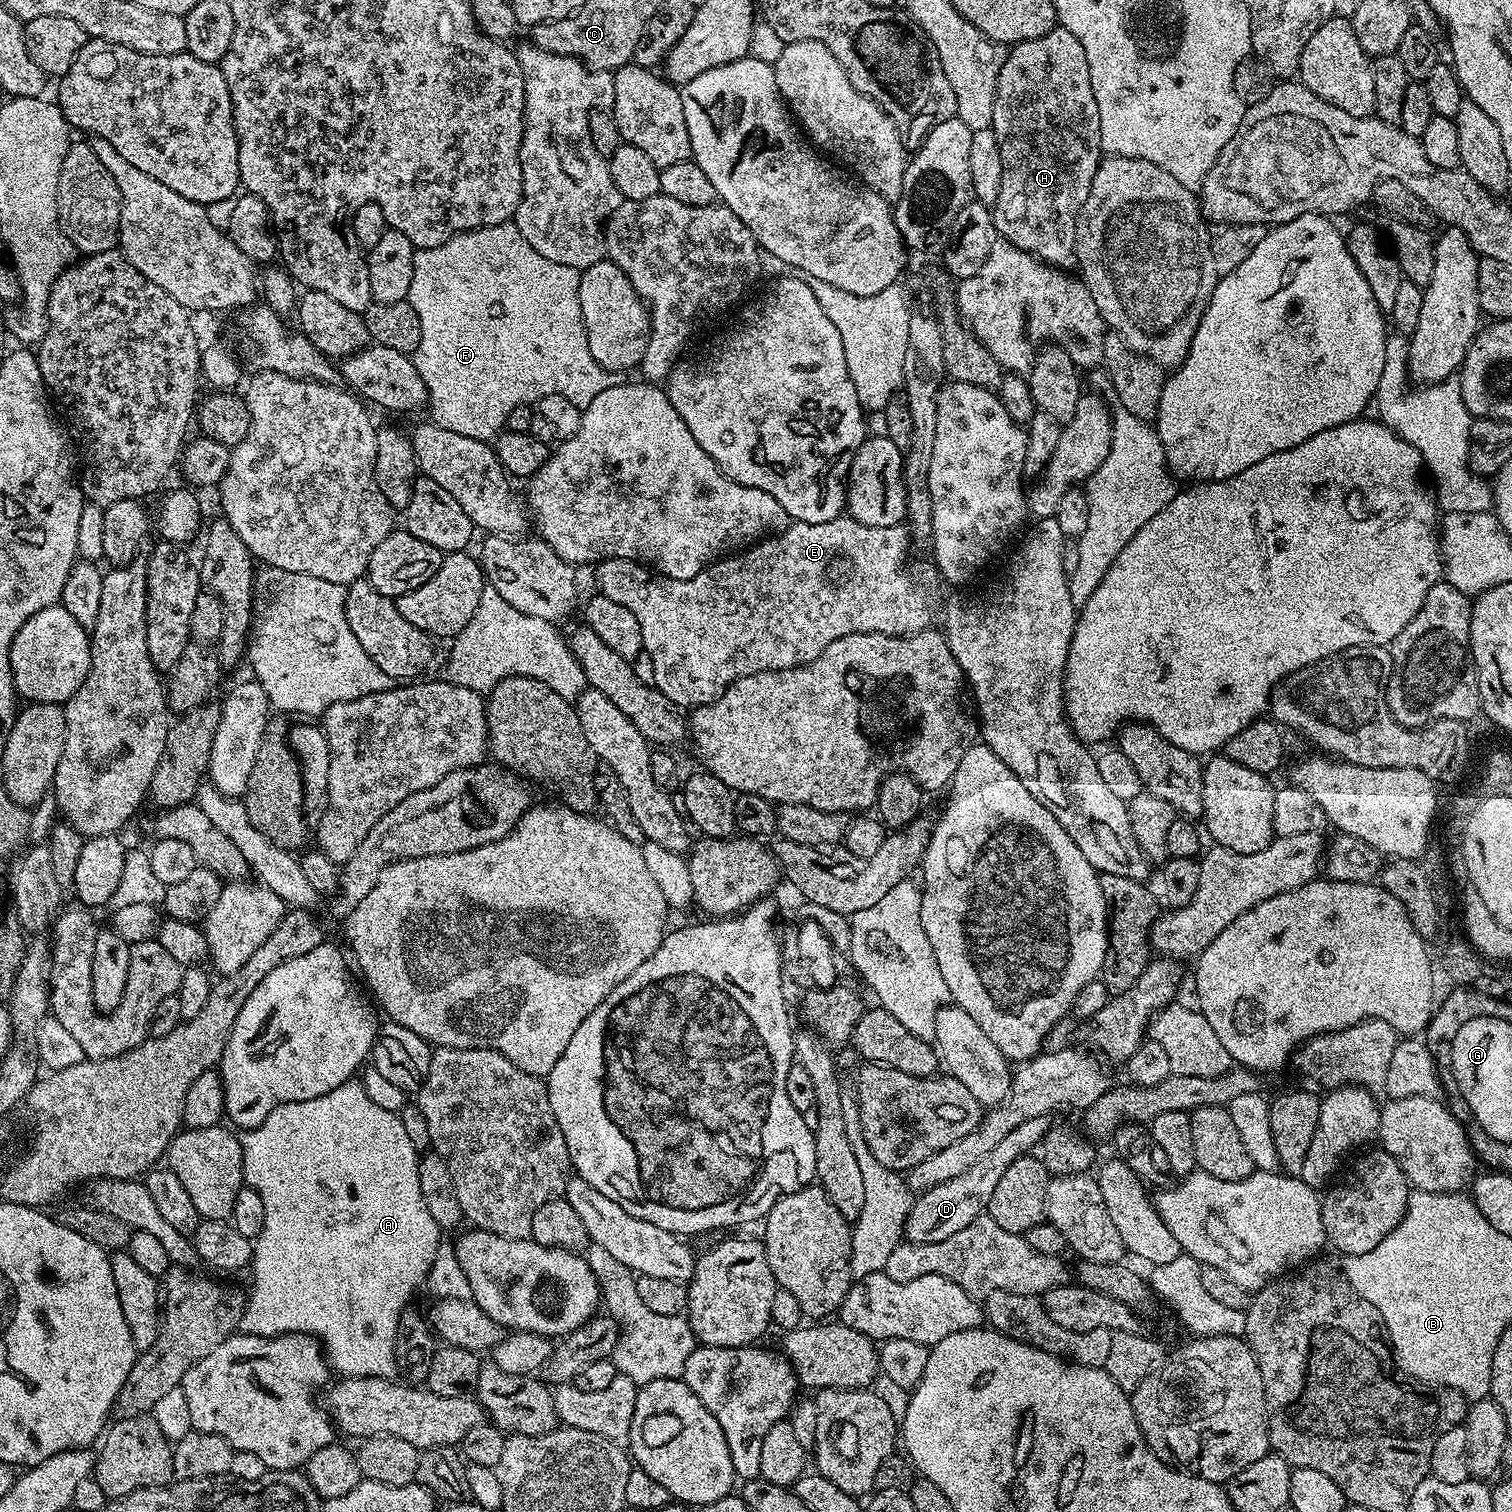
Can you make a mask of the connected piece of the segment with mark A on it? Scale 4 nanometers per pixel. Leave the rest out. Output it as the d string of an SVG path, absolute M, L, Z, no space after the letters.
M355 1079L347 1080L342 1086L338 1086L338 1090L330 1090L330 1094L322 1094L313 1100L306 1102L290 1102L275 1108L257 1128L247 1129L243 1133L240 1141L242 1146L242 1158L244 1159L244 1182L247 1187L258 1190L258 1194L262 1194L262 1207L266 1210L266 1222L262 1222L262 1234L257 1236L254 1241L254 1251L252 1254L252 1263L250 1265L250 1273L252 1272L252 1296L250 1292L250 1299L247 1301L244 1309L244 1316L240 1320L240 1328L243 1329L247 1335L250 1336L276 1336L283 1335L286 1332L303 1332L311 1334L320 1341L323 1345L325 1357L333 1369L336 1368L344 1378L351 1378L354 1376L383 1376L385 1378L392 1378L397 1375L398 1369L396 1367L396 1355L394 1354L394 1346L396 1345L396 1331L398 1330L398 1318L400 1313L404 1311L406 1305L409 1303L408 1298L415 1292L416 1287L423 1285L427 1281L430 1274L430 1266L434 1266L434 1254L438 1254L442 1243L442 1230L438 1226L438 1222L434 1222L430 1210L426 1210L426 1202L422 1198L422 1186L418 1186L418 1166L420 1165L420 1156L416 1151L414 1142L410 1142L410 1137L406 1135L406 1130L402 1126L399 1115L390 1110L384 1110L377 1103L372 1102L367 1097L366 1090L360 1082Z

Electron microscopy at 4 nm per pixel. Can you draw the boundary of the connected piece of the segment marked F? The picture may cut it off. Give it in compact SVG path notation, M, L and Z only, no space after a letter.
M515 222L495 224L485 228L476 228L473 232L461 232L450 237L446 243L437 248L421 248L414 258L414 278L410 282L410 294L407 302L412 304L421 323L421 344L414 353L416 369L422 374L422 382L428 387L427 407L432 408L431 423L442 426L446 430L454 430L454 434L466 434L466 438L478 438L491 441L500 435L507 422L507 415L515 407L529 404L539 405L546 394L562 394L574 406L584 409L594 402L602 390L610 390L610 386L621 383L622 376L618 372L608 372L598 362L594 362L594 354L590 354L590 346L586 338L586 326L582 322L582 306L578 302L578 286L581 269L562 266L558 262L550 262L550 258L542 258L526 238L518 230Z

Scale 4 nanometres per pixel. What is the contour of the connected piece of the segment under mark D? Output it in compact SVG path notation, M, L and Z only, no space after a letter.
M1050 1114L1039 1115L1037 1118L1027 1119L1006 1134L1002 1141L998 1142L988 1153L982 1154L974 1165L970 1166L965 1173L949 1181L939 1183L938 1186L928 1188L921 1193L912 1204L910 1214L905 1224L905 1239L909 1243L929 1244L940 1242L950 1234L956 1234L964 1230L970 1222L983 1215L988 1208L990 1198L993 1197L994 1189L998 1186L999 1179L1006 1170L1013 1165L1019 1157L1029 1155L1043 1141L1049 1129L1053 1127L1054 1120Z

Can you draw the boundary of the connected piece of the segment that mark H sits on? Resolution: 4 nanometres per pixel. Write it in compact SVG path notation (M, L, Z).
M1057 26L1046 34L1042 34L1042 38L1030 38L1021 44L1013 44L1007 49L996 83L991 130L997 136L998 149L1001 150L1002 158L1002 184L999 187L997 202L991 207L997 237L1010 241L1014 246L1018 246L1024 252L1029 252L1045 264L1053 265L1061 270L1068 270L1068 267L1071 269L1076 262L1076 219L1082 210L1082 202L1086 202L1090 194L1094 174L1102 159L1100 146L1102 130L1098 122L1098 102L1094 102L1094 86L1090 86L1090 65L1087 64L1086 54L1082 51L1082 42L1078 42L1078 38L1070 34L1070 30Z

